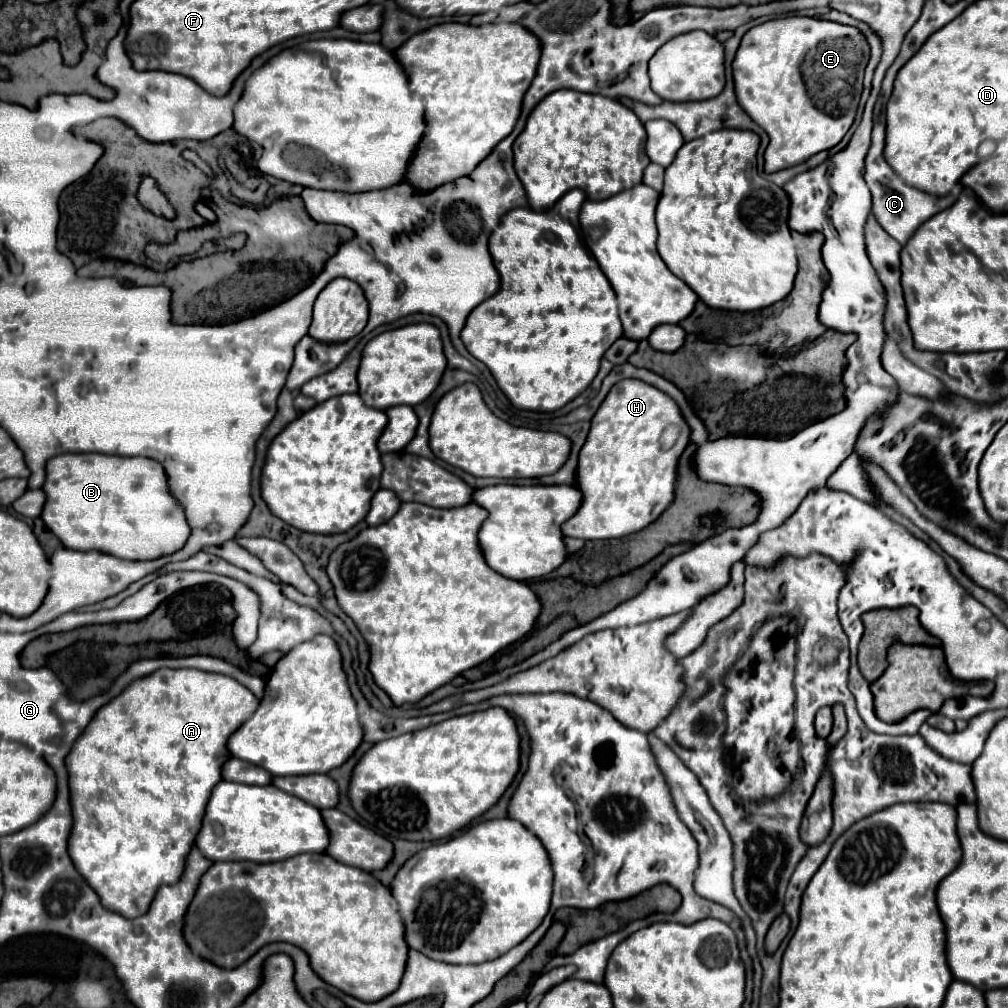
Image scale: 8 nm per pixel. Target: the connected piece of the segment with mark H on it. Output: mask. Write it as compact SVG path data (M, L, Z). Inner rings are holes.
M623 379L615 383L609 395L605 397L605 401L599 405L597 413L593 415L585 445L579 451L575 485L583 497L577 513L561 525L561 533L565 537L575 537L575 539L613 539L613 537L631 535L653 523L673 501L675 467L687 443L689 443L689 427L687 423L683 423L679 407L669 395L663 395L659 389L635 379ZM669 425L679 427L679 437L671 449L663 451L661 433Z

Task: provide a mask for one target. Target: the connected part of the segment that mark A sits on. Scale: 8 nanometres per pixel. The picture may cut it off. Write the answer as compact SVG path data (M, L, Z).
M157 669L147 677L135 679L131 685L127 685L127 689L121 695L111 699L107 705L103 705L93 715L93 719L83 729L83 733L77 737L77 741L73 743L73 749L65 757L65 765L67 765L67 773L69 773L71 813L73 813L73 825L71 825L71 833L69 833L67 851L69 851L69 857L75 865L75 869L83 875L87 885L99 895L101 905L105 909L115 911L127 919L135 919L149 909L149 903L159 885L171 885L179 879L179 875L183 871L185 855L197 835L211 789L215 787L215 783L221 781L221 763L225 763L229 759L229 751L225 747L227 739L251 715L251 711L255 711L257 705L259 705L259 699L245 685L241 685L237 679L233 679L229 675L207 673L207 671L199 671L199 669Z

